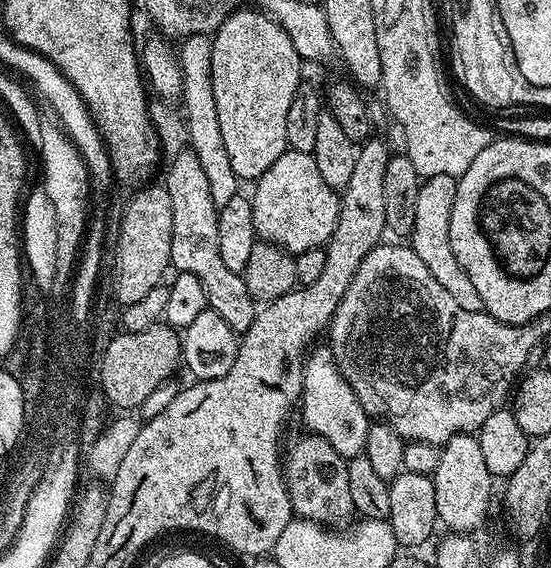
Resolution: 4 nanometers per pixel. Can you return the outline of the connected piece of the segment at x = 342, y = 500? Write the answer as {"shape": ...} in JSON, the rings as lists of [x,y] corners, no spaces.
{"shape":[[[307,432],[306,437],[298,437],[290,445],[290,450],[284,453],[284,476],[290,502],[294,508],[295,514],[301,520],[315,521],[317,525],[327,527],[342,527],[349,517],[355,516],[352,495],[348,491],[348,467],[346,466],[347,458],[338,454],[336,447],[328,443],[328,439],[317,437],[315,433]]]}

